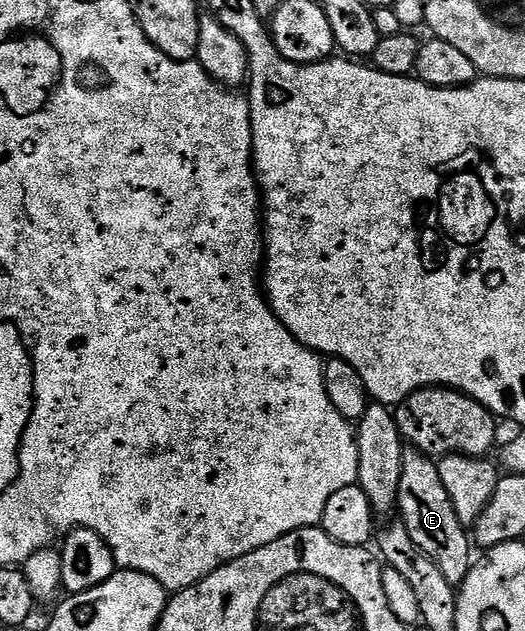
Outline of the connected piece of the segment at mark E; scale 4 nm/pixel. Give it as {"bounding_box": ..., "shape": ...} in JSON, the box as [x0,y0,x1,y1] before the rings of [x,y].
{"bounding_box":[397,450,471,585],"shape":[[[406,450],[403,457],[397,511],[411,541],[415,541],[415,545],[419,545],[419,549],[423,549],[423,553],[427,553],[427,557],[431,557],[431,561],[439,565],[443,577],[447,577],[447,581],[454,585],[464,582],[471,566],[470,532],[459,521],[459,517],[455,517],[455,505],[451,505],[451,497],[447,497],[447,489],[443,489],[437,463],[419,450]]]}

